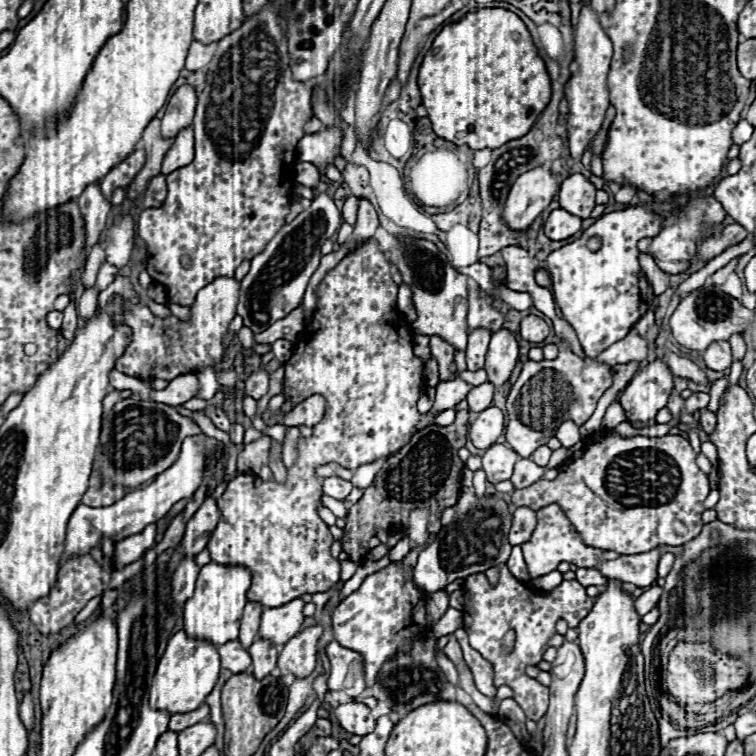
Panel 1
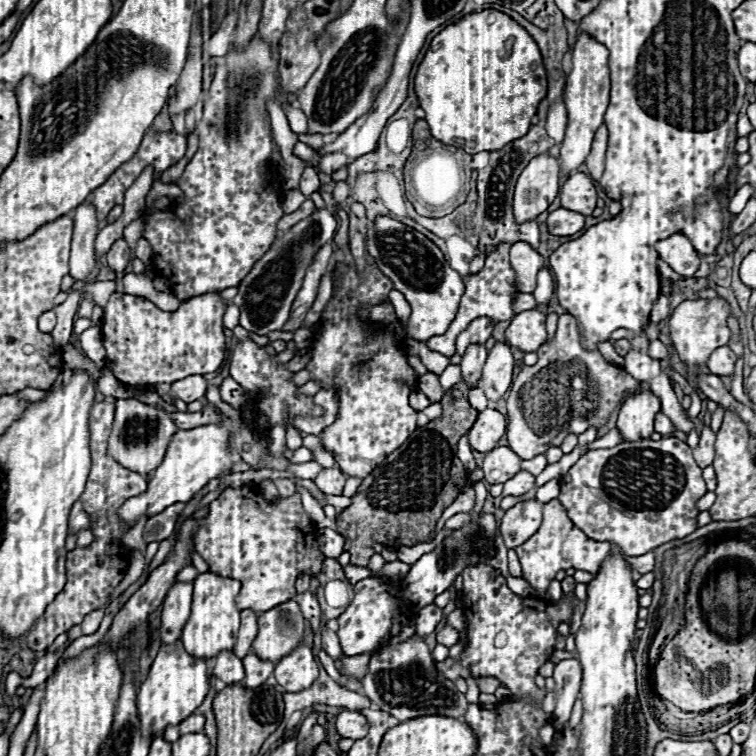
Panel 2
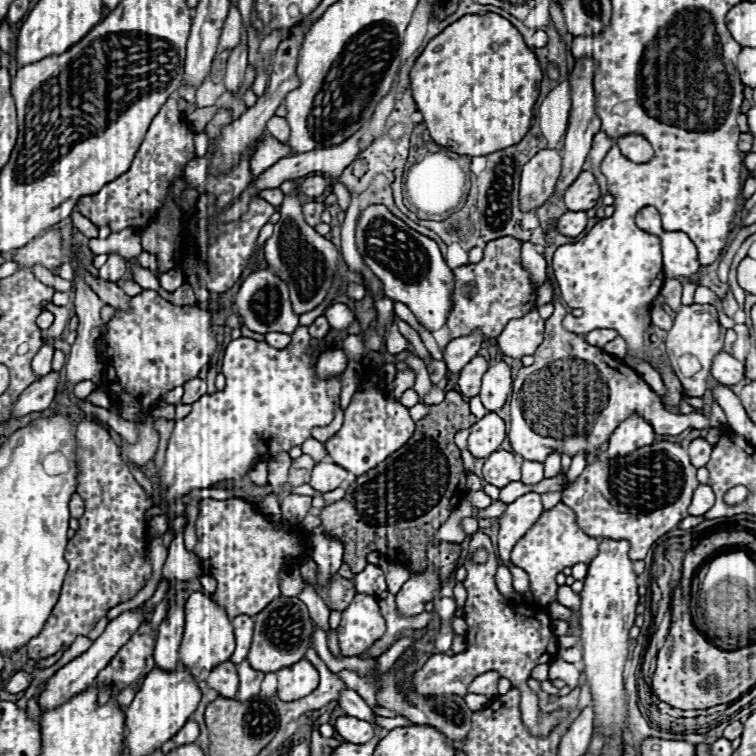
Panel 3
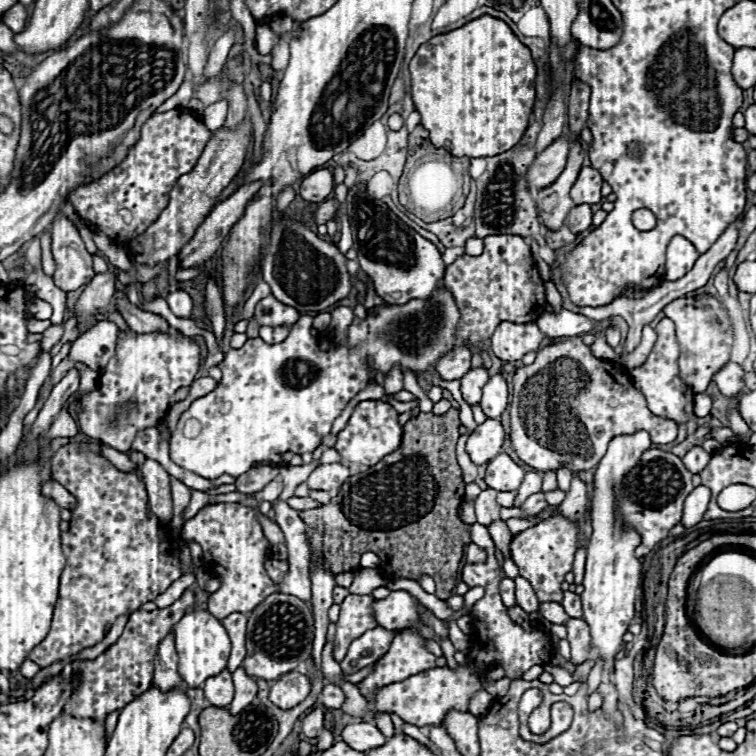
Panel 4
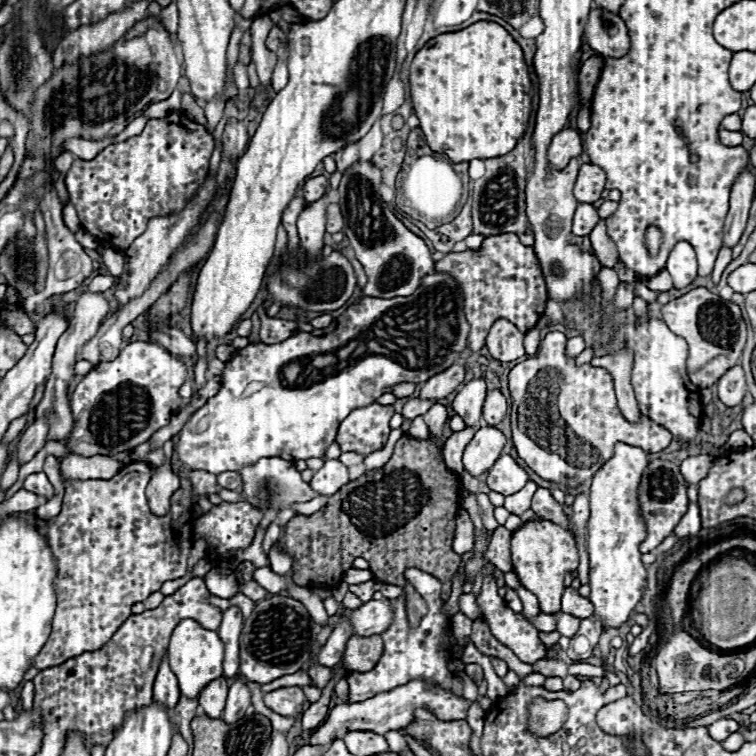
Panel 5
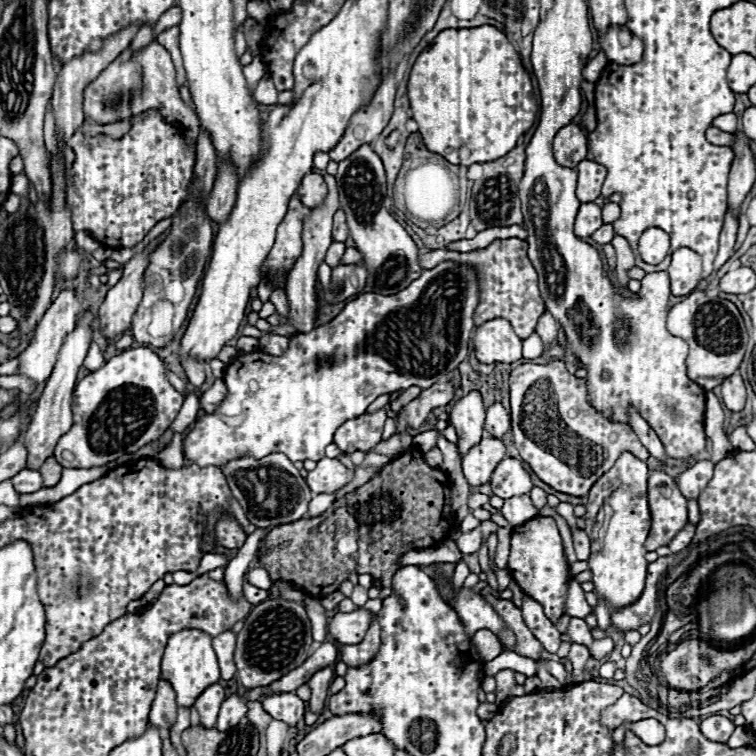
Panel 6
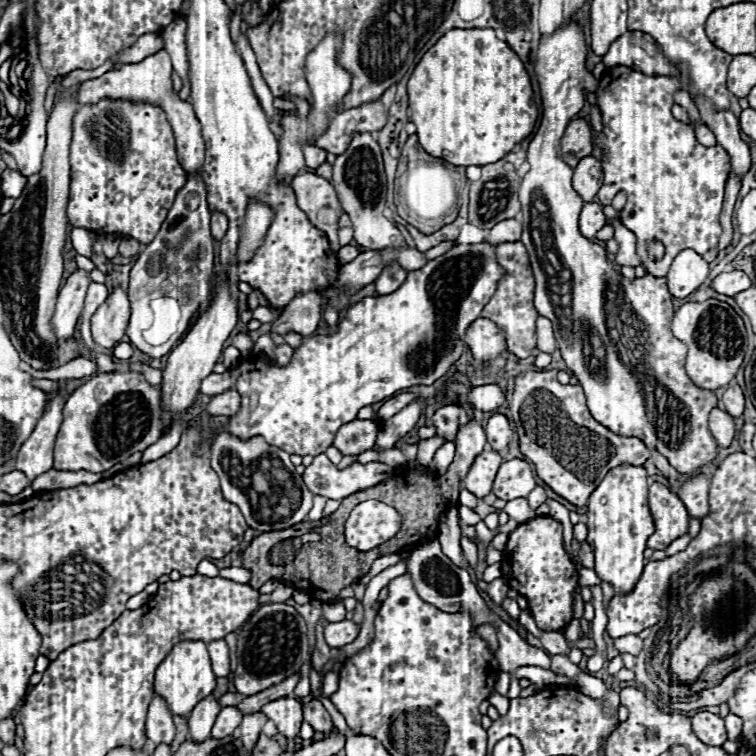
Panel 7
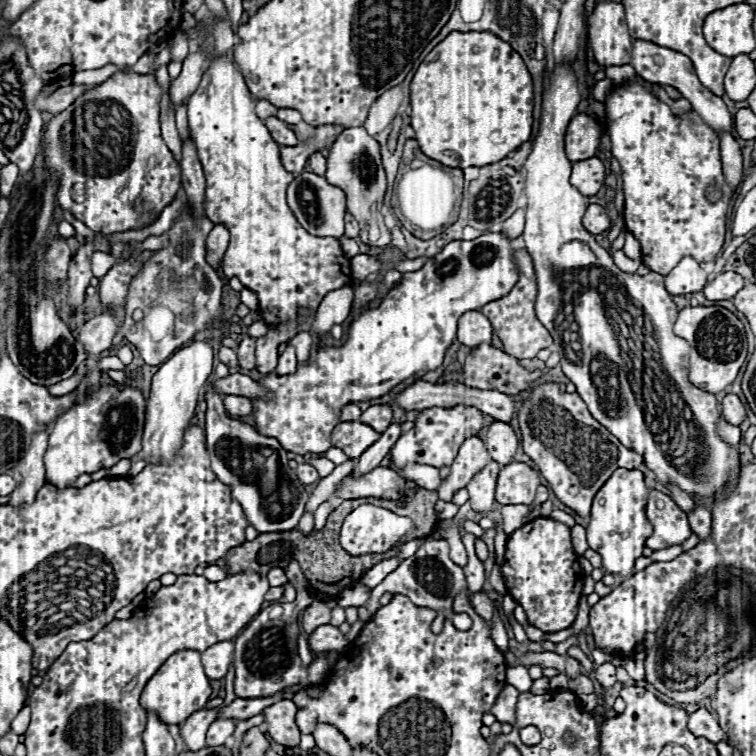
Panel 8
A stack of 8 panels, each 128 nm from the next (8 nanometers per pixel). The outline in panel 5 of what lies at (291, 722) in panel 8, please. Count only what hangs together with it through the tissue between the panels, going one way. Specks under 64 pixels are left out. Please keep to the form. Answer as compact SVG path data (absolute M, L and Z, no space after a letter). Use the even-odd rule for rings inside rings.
M286 686L286 688L266 692L264 702L270 710L274 710L282 716L292 716L292 714L298 714L304 708L306 696L304 696L300 686Z

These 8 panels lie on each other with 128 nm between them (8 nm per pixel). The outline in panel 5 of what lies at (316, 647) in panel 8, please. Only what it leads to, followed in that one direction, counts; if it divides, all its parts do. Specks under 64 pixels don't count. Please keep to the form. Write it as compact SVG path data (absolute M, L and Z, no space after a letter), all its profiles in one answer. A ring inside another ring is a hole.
M390 598L364 602L350 616L356 636L382 634L382 630L386 630L386 626L390 626L392 620L394 620L394 610L390 610Z

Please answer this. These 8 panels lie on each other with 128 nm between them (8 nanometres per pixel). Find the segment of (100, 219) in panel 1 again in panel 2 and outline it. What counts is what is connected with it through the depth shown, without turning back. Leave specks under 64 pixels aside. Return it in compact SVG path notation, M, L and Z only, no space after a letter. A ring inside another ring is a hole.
M84 200L74 208L74 236L70 254L70 274L76 280L84 280L94 268L94 240L98 236L98 218L92 200Z

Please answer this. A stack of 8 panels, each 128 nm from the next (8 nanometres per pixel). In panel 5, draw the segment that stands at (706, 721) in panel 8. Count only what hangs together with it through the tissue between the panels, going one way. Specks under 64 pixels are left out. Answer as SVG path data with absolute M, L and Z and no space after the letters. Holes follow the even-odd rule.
M722 718L722 720L714 722L714 724L710 724L710 726L708 726L708 732L710 732L710 736L712 736L714 740L722 742L724 738L728 738L728 736L730 736L732 732L736 732L738 728L740 728L738 722L734 722L734 720L730 720L730 718Z

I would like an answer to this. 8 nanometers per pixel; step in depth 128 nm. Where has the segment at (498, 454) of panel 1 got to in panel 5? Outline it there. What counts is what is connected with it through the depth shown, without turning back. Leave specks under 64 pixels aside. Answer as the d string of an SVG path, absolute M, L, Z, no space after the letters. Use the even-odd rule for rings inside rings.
M502 454L496 460L496 464L488 470L488 478L486 478L486 484L490 486L490 490L500 492L504 496L516 494L518 490L522 490L526 482L528 482L528 474L508 454Z

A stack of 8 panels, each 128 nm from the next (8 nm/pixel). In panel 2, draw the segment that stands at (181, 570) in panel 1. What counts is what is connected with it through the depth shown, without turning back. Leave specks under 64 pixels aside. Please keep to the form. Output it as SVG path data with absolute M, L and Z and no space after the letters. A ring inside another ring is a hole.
M176 582L164 598L160 626L162 644L172 644L182 636L182 628L190 616L190 604L192 604L192 582Z

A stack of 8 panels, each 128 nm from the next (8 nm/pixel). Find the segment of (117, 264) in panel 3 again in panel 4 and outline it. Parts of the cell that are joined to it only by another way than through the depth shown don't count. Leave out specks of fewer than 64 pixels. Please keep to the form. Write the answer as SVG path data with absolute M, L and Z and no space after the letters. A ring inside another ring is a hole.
M108 266L108 270L104 274L96 274L96 278L92 278L92 282L86 286L86 290L82 292L82 296L78 298L76 304L76 320L78 320L78 330L84 330L84 322L90 316L96 316L102 312L102 308L106 308L116 292L116 268Z

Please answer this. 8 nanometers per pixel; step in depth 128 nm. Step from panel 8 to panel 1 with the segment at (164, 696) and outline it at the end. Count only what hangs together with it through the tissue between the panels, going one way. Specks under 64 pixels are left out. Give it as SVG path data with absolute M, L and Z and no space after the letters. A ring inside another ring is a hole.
M216 562L202 566L196 580L196 590L192 598L188 598L184 604L186 634L190 634L190 638L206 638L216 646L236 640L240 632L240 620L250 582L252 574L246 566L222 566Z

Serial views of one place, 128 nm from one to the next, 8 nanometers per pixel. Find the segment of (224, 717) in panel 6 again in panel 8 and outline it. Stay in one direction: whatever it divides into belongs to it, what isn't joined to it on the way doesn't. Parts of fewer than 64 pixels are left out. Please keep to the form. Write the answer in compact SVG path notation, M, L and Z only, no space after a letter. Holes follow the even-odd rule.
M218 718L210 724L208 734L206 734L206 744L208 746L222 746L228 736L232 736L236 730L236 720L234 718Z

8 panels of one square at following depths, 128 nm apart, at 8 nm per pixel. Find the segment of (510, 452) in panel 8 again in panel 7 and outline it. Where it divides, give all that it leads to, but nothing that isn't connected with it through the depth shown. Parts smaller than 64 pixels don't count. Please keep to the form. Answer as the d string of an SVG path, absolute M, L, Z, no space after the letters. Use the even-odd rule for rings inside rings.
M496 412L488 420L484 430L486 430L486 436L488 436L488 446L494 448L494 450L506 448L510 444L510 440L512 440L512 434L514 434L510 424L508 424L508 418L504 414L500 414L500 412Z

